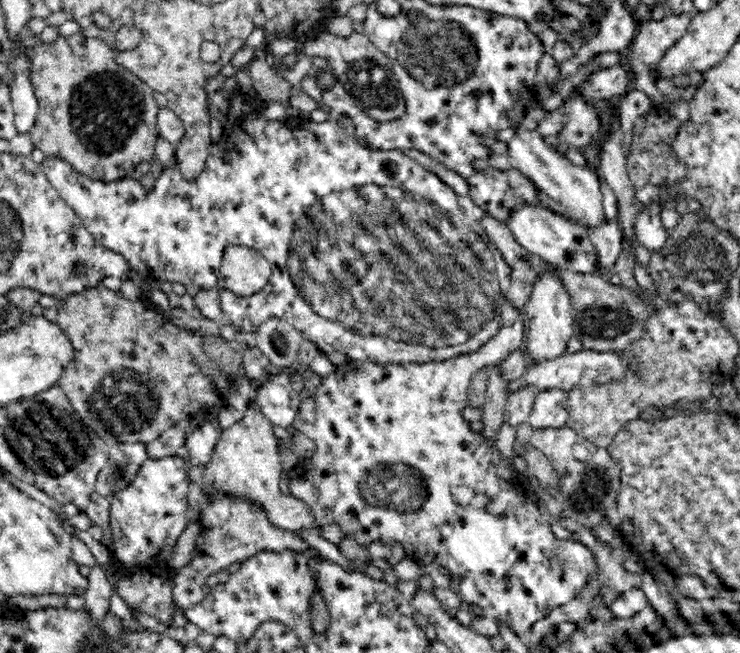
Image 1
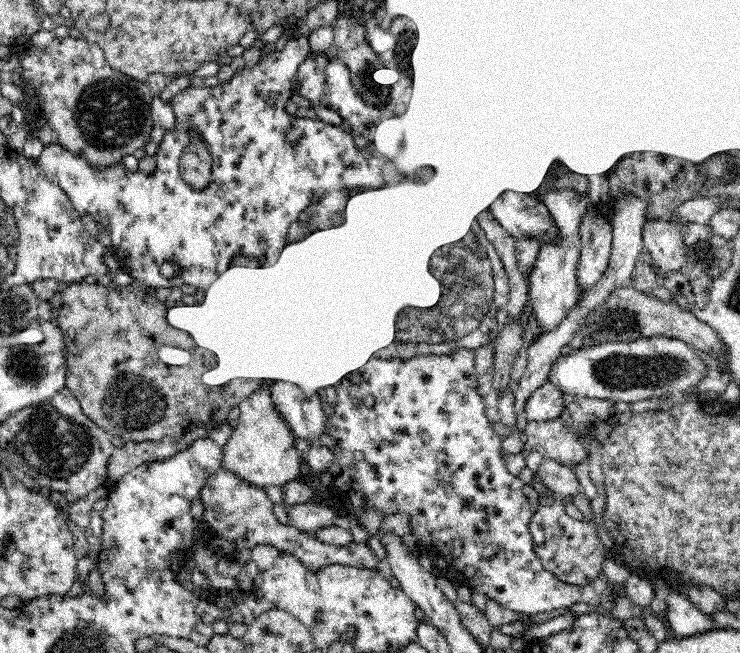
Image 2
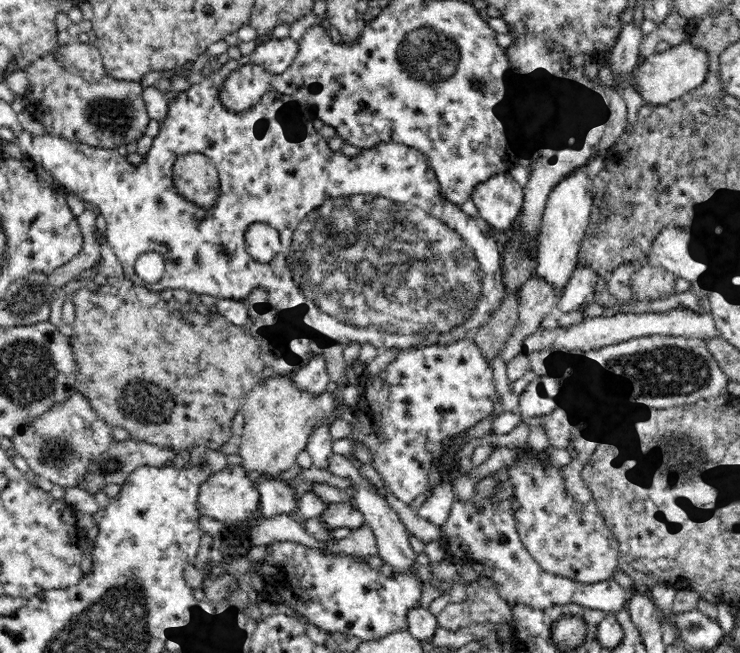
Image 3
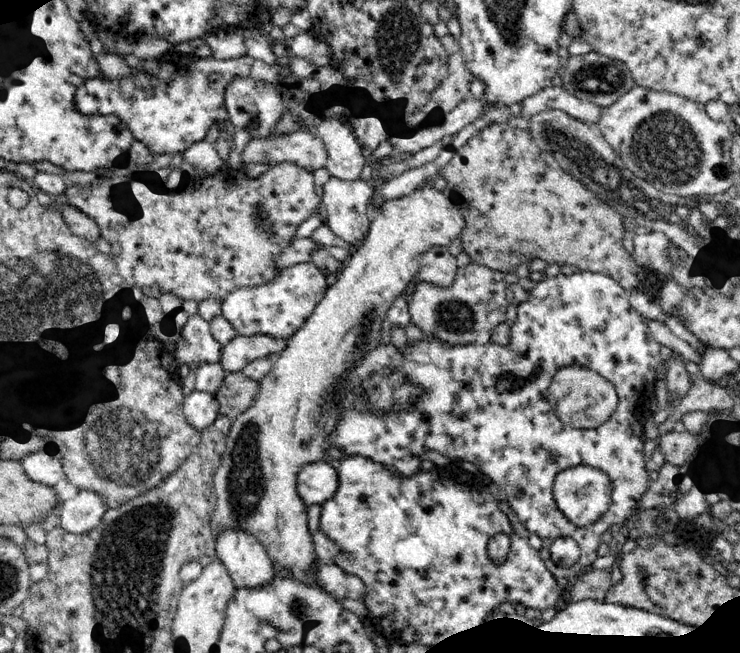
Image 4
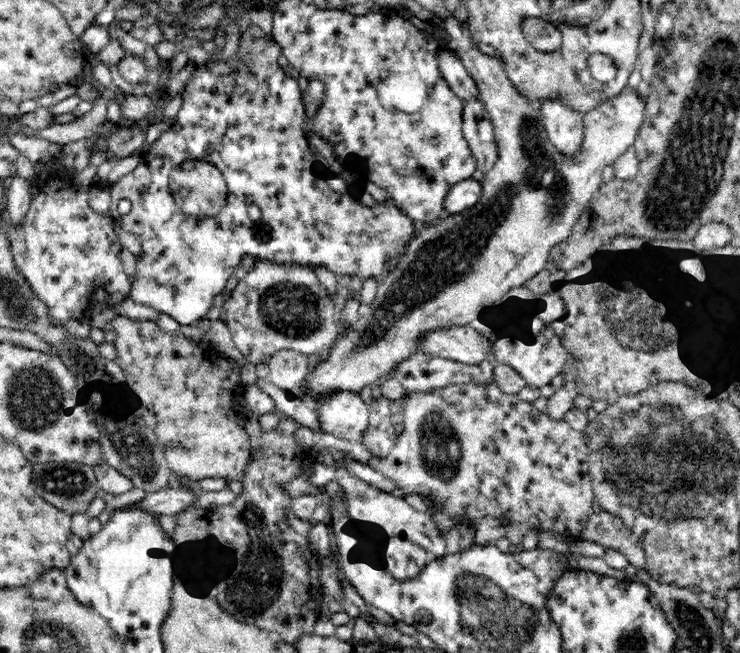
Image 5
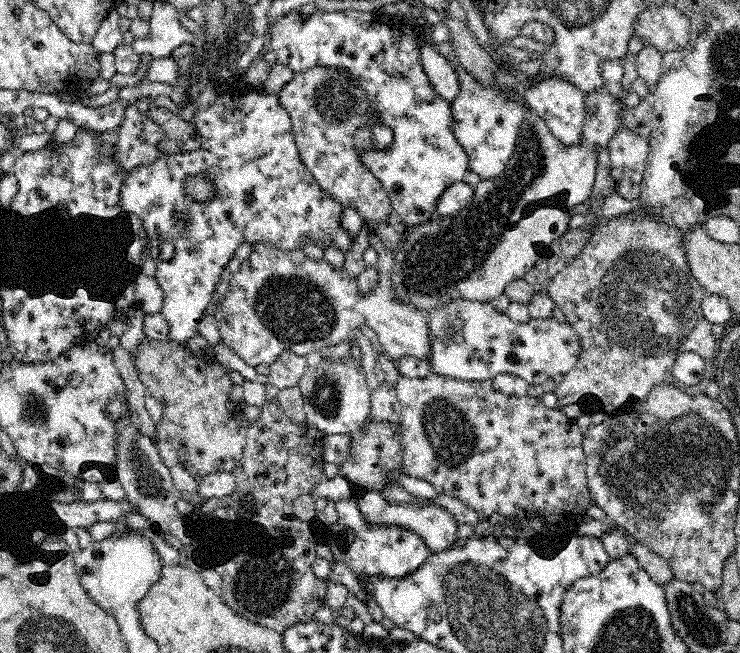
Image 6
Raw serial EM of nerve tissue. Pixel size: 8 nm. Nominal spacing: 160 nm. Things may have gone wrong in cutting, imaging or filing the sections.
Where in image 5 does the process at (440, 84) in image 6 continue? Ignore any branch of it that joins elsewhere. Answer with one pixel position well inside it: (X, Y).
(461, 82)

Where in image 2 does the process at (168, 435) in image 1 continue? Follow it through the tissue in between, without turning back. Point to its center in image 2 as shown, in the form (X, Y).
(129, 455)

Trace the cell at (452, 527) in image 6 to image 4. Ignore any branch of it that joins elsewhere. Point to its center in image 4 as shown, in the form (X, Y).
(302, 147)

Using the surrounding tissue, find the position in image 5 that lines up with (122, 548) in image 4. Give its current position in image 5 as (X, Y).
(679, 203)

